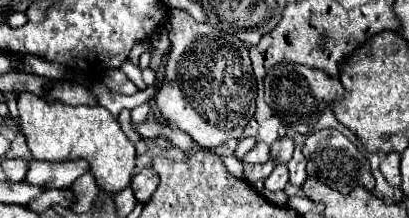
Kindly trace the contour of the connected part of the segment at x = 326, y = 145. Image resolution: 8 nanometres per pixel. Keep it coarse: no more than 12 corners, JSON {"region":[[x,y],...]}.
{"region":[[339,131],[307,135],[307,175],[341,193],[375,187],[367,157]]}

